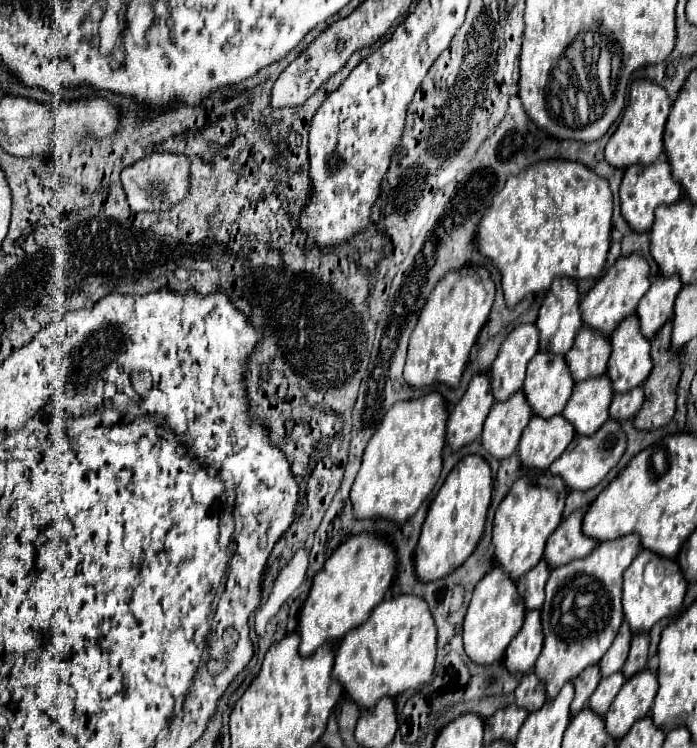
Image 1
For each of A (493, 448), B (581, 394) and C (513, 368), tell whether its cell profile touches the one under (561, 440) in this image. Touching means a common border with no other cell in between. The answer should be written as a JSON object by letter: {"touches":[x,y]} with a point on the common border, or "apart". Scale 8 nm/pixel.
{"A":{"touches":[523,433]},"B":{"touches":[569,423]},"C":"apart"}

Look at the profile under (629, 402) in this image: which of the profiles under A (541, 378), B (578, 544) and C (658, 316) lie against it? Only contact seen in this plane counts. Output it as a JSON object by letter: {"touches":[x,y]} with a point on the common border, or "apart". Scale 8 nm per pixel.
{"A":"apart","B":"apart","C":"apart"}

